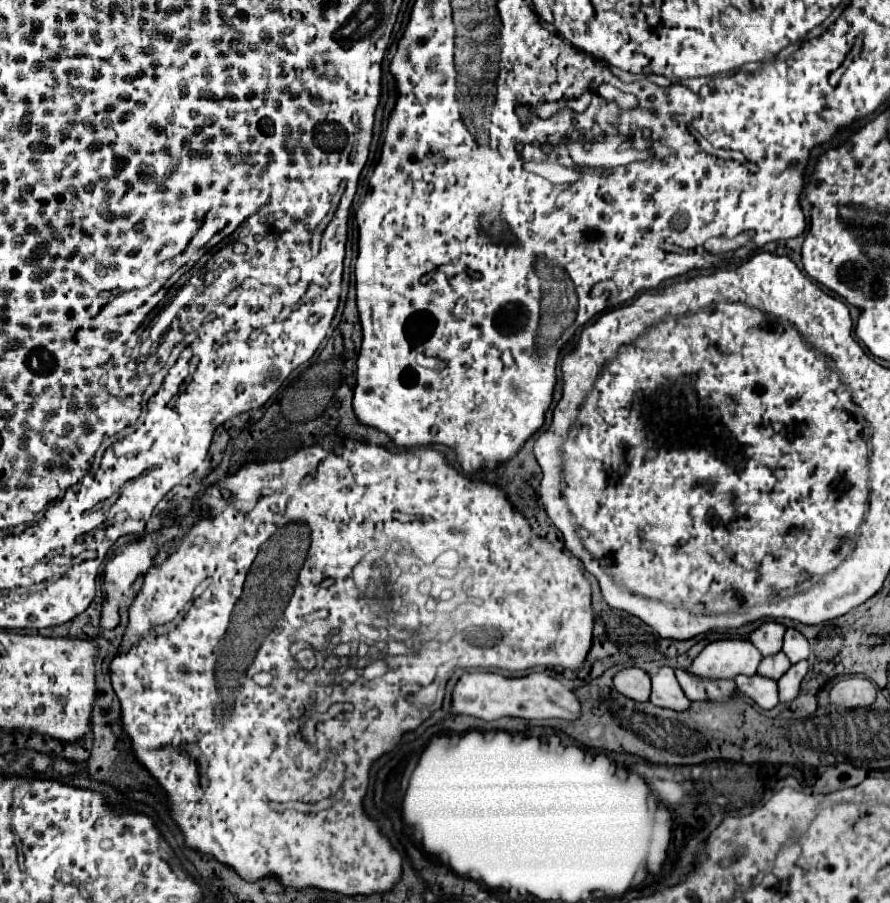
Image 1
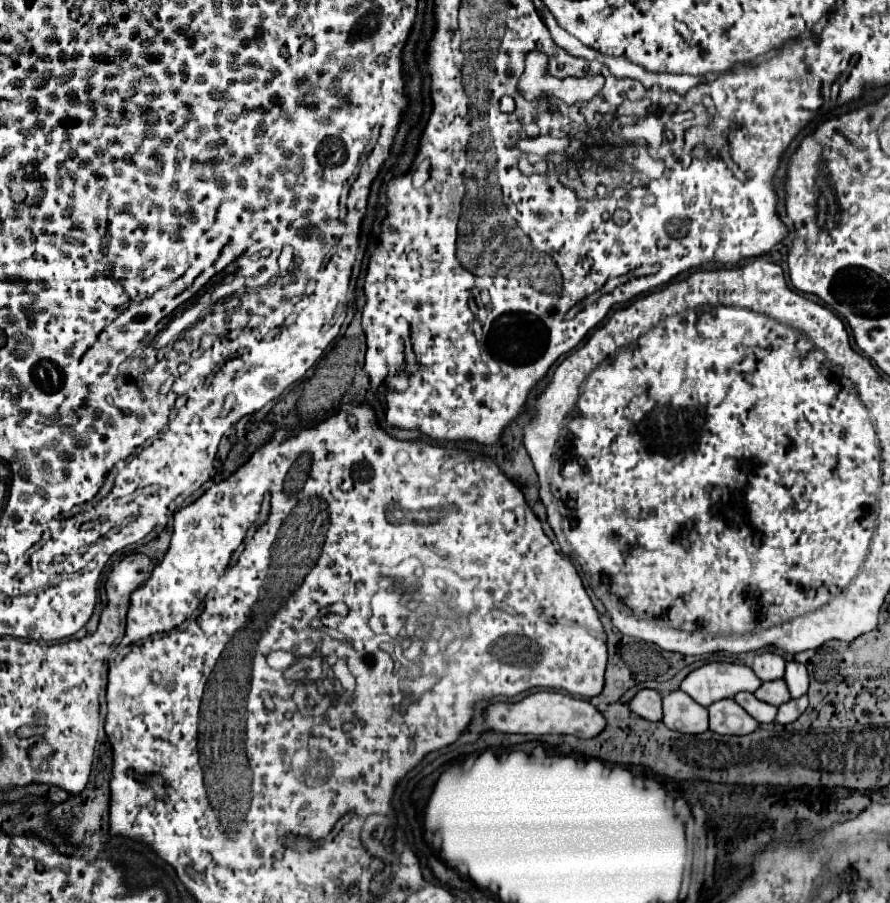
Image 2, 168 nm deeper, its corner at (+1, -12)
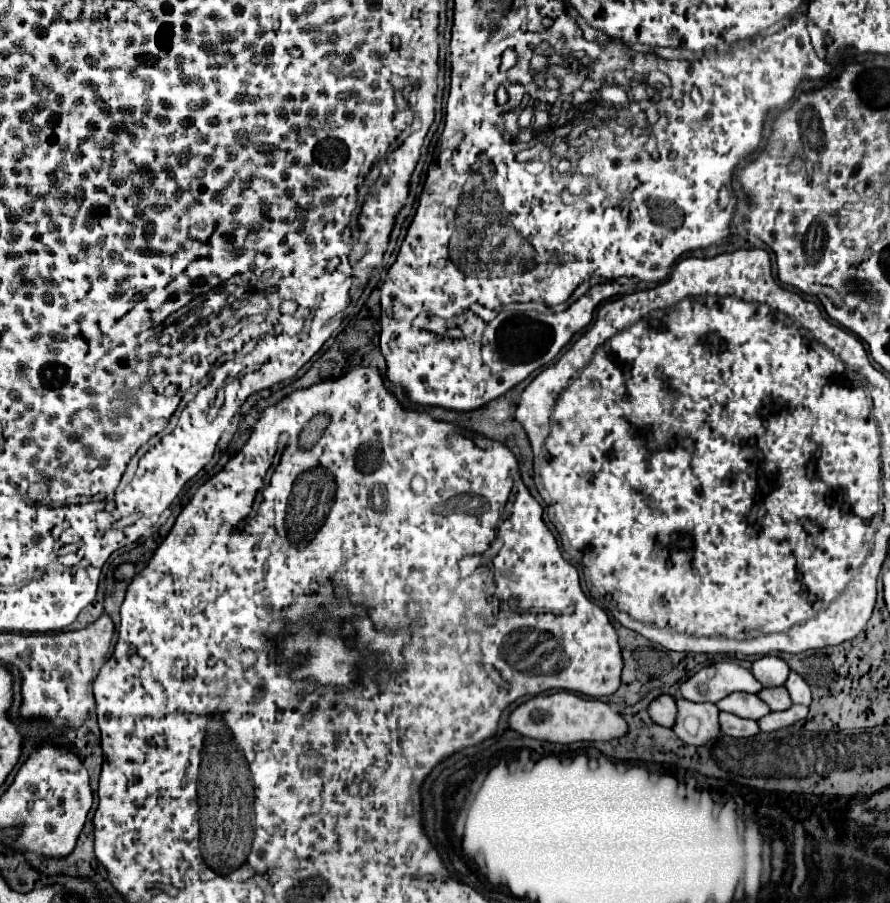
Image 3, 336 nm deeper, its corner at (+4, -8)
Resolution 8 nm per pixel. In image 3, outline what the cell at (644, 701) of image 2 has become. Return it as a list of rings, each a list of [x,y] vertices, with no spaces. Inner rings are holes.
[[[660,695],[656,697],[650,705],[650,719],[654,719],[654,723],[664,725],[664,727],[672,727],[674,725],[674,717],[676,717],[676,705],[674,699],[670,695]]]

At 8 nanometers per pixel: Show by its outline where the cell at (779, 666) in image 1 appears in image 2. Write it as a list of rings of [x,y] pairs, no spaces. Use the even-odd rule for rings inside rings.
[[[781,679],[779,681],[773,681],[773,683],[763,683],[755,691],[755,697],[759,701],[769,703],[769,705],[775,705],[775,707],[779,707],[779,705],[783,705],[783,703],[787,703],[791,699],[789,689],[787,689],[787,685]]]

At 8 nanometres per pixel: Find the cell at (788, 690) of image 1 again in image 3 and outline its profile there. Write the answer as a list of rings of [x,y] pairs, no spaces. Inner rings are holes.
[[[792,705],[786,711],[772,711],[772,713],[768,713],[766,717],[762,717],[758,721],[758,725],[760,725],[762,731],[776,731],[776,729],[782,729],[786,725],[796,723],[798,719],[804,719],[806,715],[808,715],[808,707]]]

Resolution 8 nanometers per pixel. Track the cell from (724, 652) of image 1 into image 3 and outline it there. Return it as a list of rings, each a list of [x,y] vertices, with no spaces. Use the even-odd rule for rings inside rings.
[[[720,663],[718,669],[714,671],[714,677],[706,671],[700,671],[686,679],[680,685],[680,693],[684,699],[694,701],[694,703],[718,703],[726,695],[734,691],[746,691],[746,693],[758,693],[762,685],[754,679],[754,675],[744,669],[742,665],[736,663]]]

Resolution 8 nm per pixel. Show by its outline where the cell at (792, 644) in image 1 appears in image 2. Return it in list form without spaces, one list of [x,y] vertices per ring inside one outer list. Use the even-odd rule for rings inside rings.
[[[791,661],[787,663],[787,671],[785,671],[785,683],[791,691],[791,697],[793,699],[799,699],[801,695],[807,693],[809,689],[809,675],[807,675],[807,669],[797,663],[797,661]]]

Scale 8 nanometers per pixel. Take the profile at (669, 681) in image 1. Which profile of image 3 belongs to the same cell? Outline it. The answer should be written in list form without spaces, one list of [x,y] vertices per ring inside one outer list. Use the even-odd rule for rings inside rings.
[[[676,699],[678,715],[672,731],[688,745],[704,745],[720,733],[718,707],[714,703],[690,703],[686,699]],[[686,719],[696,723],[696,729],[686,727]]]

